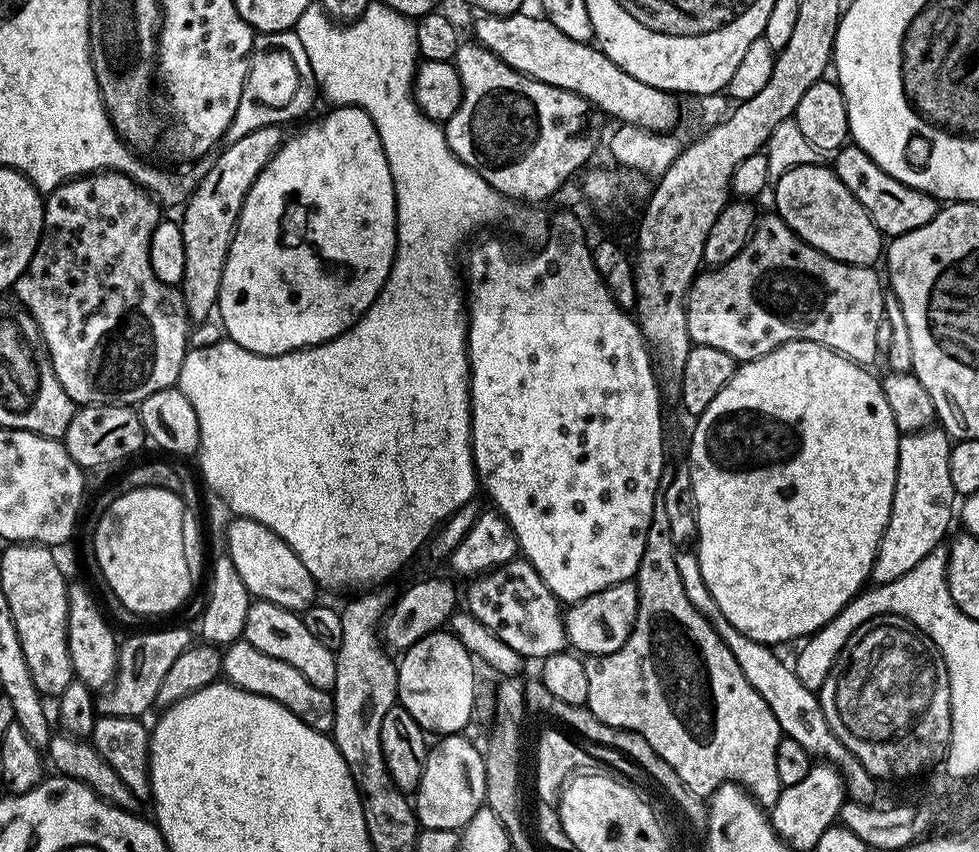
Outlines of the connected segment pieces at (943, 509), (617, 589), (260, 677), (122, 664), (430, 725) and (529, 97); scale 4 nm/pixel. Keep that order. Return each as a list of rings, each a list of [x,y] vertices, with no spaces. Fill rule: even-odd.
[[[939,426],[901,435],[890,518],[872,564],[870,580],[873,585],[894,582],[894,578],[910,574],[910,570],[914,570],[914,566],[918,566],[926,554],[945,543],[944,535],[952,520],[954,524],[954,505],[958,500],[954,482],[950,482],[948,455],[951,453],[950,437]]]
[[[635,579],[623,580],[606,590],[598,590],[586,598],[569,603],[564,612],[564,629],[568,643],[585,657],[605,656],[618,650],[630,638],[630,630],[638,614],[638,590]]]
[[[241,638],[223,649],[222,676],[227,683],[233,684],[236,688],[265,696],[286,706],[286,710],[290,710],[299,720],[306,722],[306,726],[325,734],[331,733],[336,717],[336,701],[333,693],[318,690],[318,686],[306,682],[306,678],[302,678],[302,674],[298,674],[294,666],[278,662],[278,658],[262,654],[262,650],[254,650],[250,642]]]
[[[164,628],[161,632],[144,632],[141,636],[132,636],[121,643],[116,658],[116,679],[107,689],[108,697],[99,701],[101,713],[109,716],[143,717],[156,704],[158,686],[166,678],[170,666],[193,643],[192,636],[184,628]]]
[[[441,630],[426,634],[426,638],[414,642],[414,646],[406,649],[401,656],[404,657],[399,657],[396,669],[396,695],[399,703],[419,722],[425,733],[463,733],[468,719],[472,716],[472,707],[476,704],[477,665],[474,663],[474,657],[466,650],[466,646],[462,646],[462,642],[458,642],[458,638],[453,636],[451,631]]]
[[[475,42],[461,46],[456,52],[454,63],[462,82],[462,102],[443,125],[443,130],[453,154],[463,164],[470,166],[470,170],[486,178],[494,190],[509,200],[523,202],[528,206],[540,206],[576,171],[579,173],[588,164],[586,162],[592,156],[592,136],[587,132],[590,105],[582,97],[570,90],[538,82],[506,66],[506,62]]]

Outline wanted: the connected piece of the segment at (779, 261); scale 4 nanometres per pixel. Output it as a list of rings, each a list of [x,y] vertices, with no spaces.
[[[771,215],[765,220],[763,217],[752,229],[752,236],[737,256],[711,270],[701,271],[690,286],[686,322],[693,345],[726,350],[737,362],[743,362],[757,360],[788,340],[805,340],[818,342],[856,364],[872,366],[880,352],[876,341],[878,322],[884,320],[886,288],[881,273],[879,276],[872,266],[831,260],[801,240],[779,215]]]

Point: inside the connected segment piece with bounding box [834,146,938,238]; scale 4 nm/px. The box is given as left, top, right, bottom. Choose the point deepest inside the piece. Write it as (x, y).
(895, 208)

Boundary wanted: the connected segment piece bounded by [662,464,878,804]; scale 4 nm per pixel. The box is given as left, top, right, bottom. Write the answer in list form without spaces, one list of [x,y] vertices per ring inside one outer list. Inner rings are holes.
[[[681,464],[677,468],[670,484],[665,485],[662,492],[662,502],[666,506],[666,516],[670,521],[670,538],[674,545],[674,562],[681,575],[683,590],[690,604],[703,617],[710,622],[713,630],[722,638],[723,644],[732,654],[735,661],[746,675],[747,682],[754,686],[754,690],[762,695],[766,704],[770,706],[774,716],[778,719],[779,728],[785,737],[798,742],[808,754],[814,758],[824,757],[833,767],[839,769],[844,779],[845,793],[849,799],[858,801],[859,804],[872,804],[875,801],[878,782],[869,774],[864,766],[852,754],[842,742],[838,742],[835,734],[830,730],[826,722],[825,711],[822,710],[820,697],[813,690],[804,686],[798,678],[795,669],[788,663],[784,664],[773,652],[769,645],[756,643],[753,639],[746,638],[740,631],[730,625],[729,620],[718,607],[710,590],[702,579],[701,568],[698,566],[695,544],[697,542],[697,522],[695,504],[693,502],[692,479],[689,476],[689,468]]]

